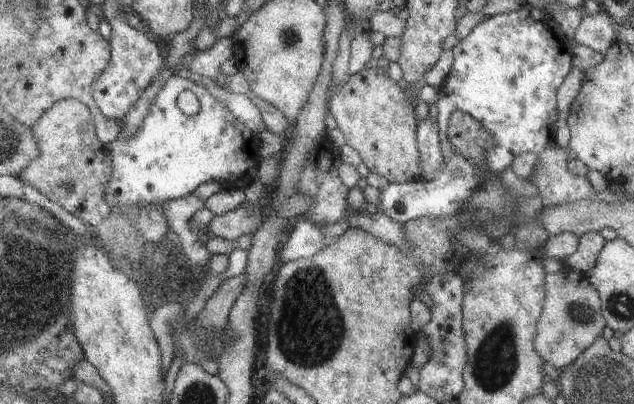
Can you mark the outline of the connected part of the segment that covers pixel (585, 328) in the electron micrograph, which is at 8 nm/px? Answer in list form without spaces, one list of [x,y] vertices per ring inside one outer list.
[[[566,268],[544,276],[545,301],[537,322],[533,338],[535,351],[543,362],[563,370],[572,364],[598,337],[607,326],[601,311],[598,291],[588,282],[585,273]]]

